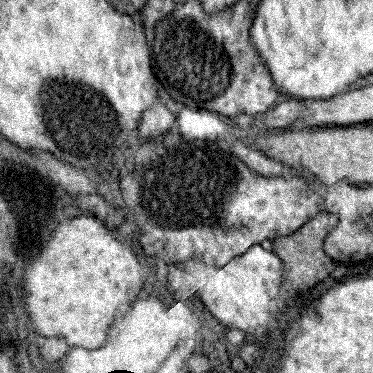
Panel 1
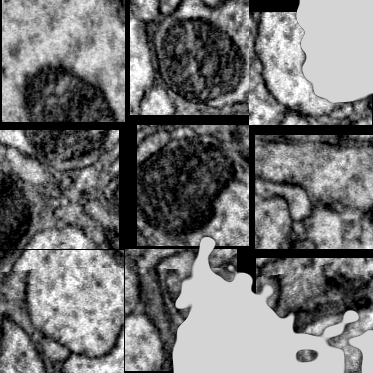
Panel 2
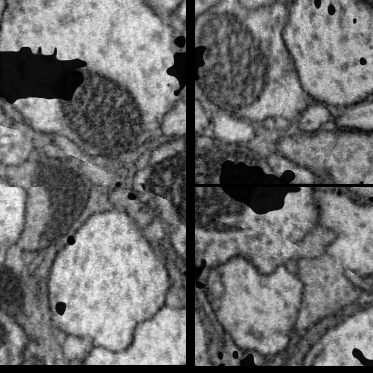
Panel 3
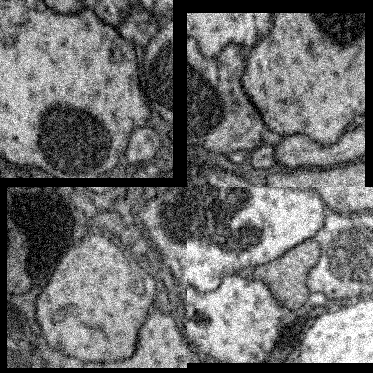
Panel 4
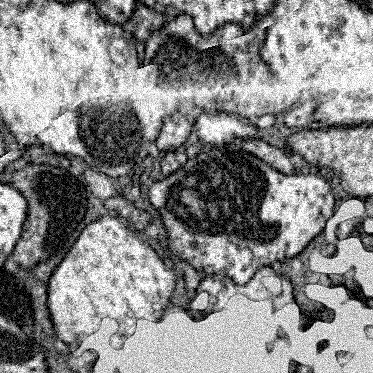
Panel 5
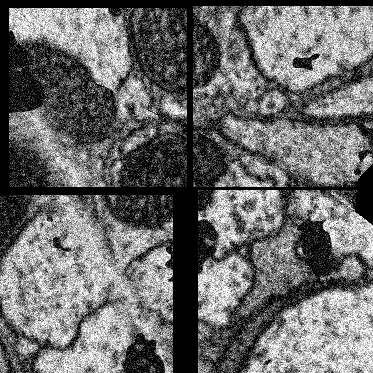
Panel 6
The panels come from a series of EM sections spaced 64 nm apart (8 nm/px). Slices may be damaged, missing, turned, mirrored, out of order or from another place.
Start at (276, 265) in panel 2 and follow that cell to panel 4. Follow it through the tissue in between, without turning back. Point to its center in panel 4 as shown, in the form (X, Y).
(287, 278)

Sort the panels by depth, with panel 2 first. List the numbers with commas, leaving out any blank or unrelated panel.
2, 6, 3, 1, 5, 4

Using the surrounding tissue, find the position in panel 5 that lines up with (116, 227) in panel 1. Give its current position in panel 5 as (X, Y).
(138, 229)

